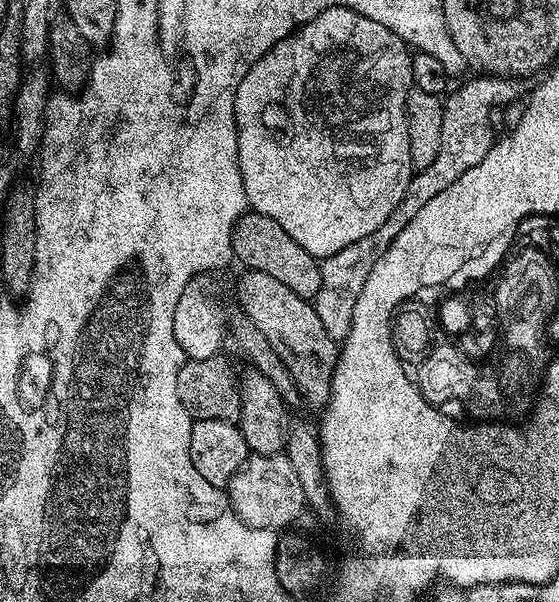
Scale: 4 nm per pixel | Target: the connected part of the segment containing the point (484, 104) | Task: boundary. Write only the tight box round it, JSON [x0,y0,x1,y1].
[314,76,525,343]

